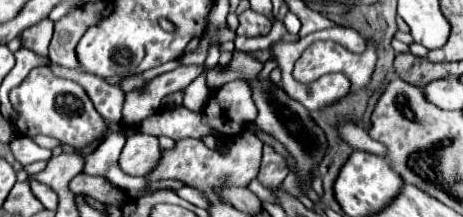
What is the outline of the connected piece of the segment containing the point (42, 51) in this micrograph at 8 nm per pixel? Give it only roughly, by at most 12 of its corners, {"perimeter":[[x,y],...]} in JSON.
{"perimeter":[[51,19],[21,33],[23,47],[47,55],[55,23]]}

